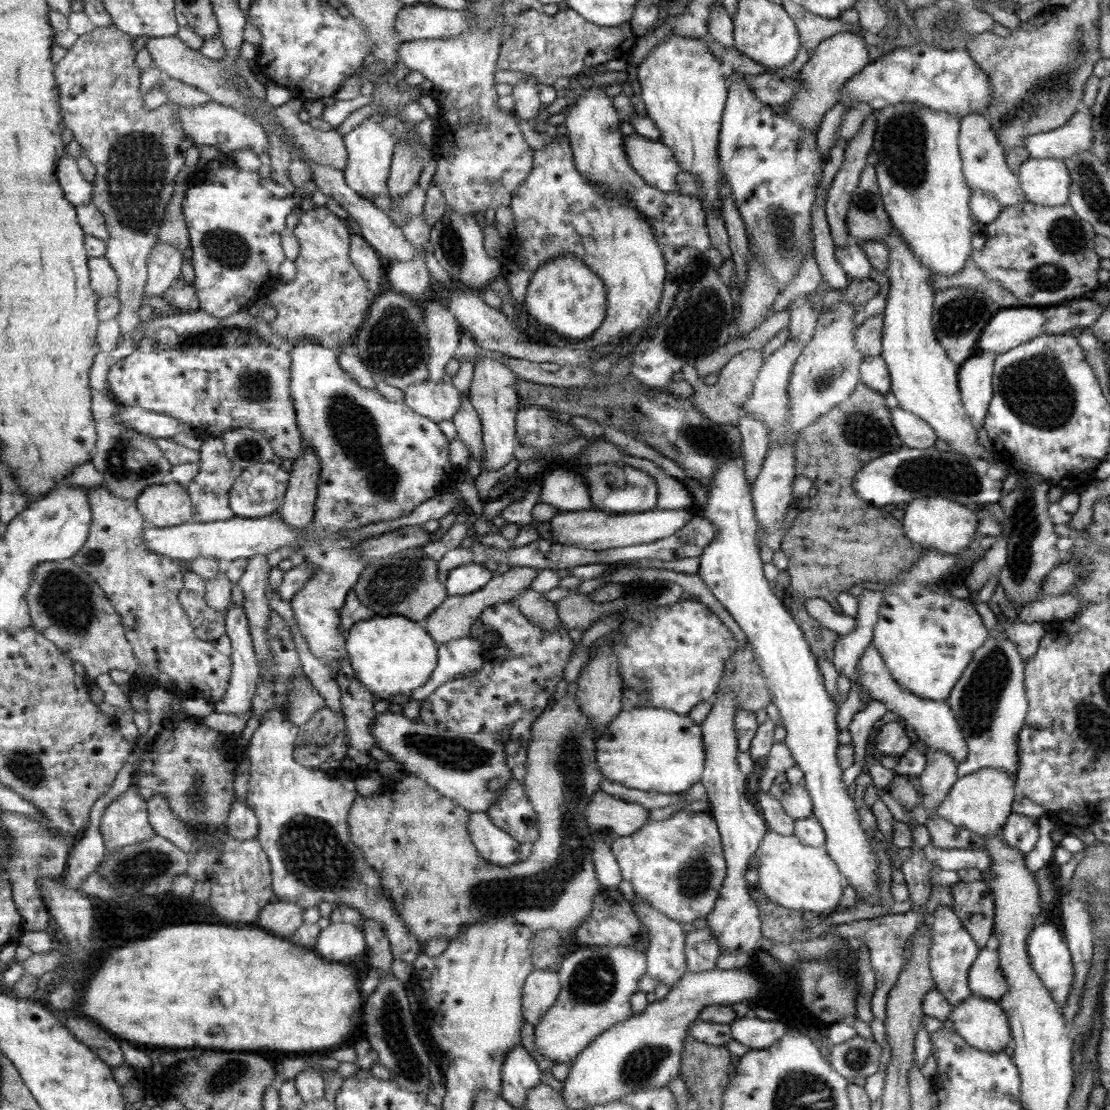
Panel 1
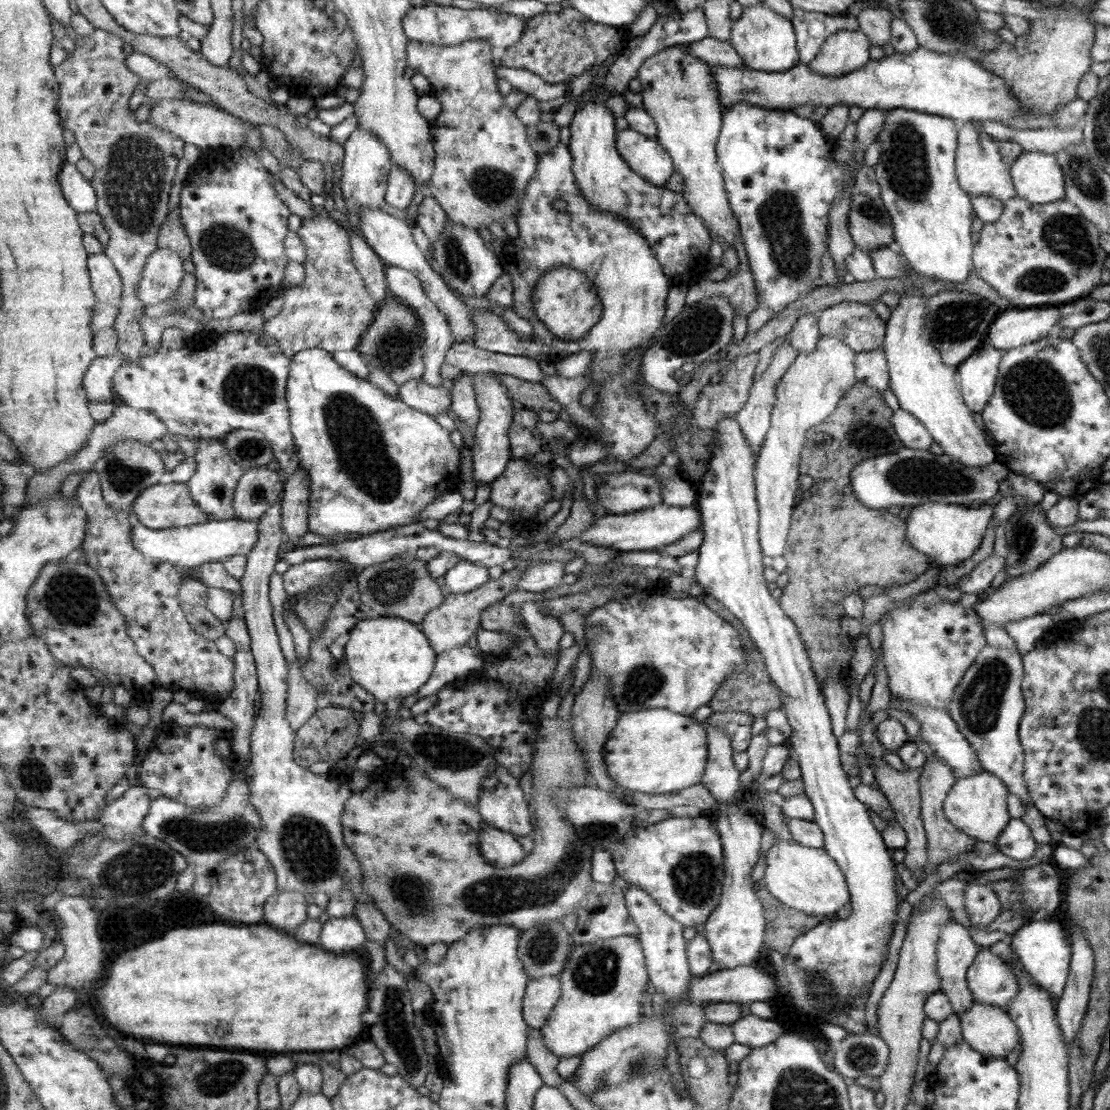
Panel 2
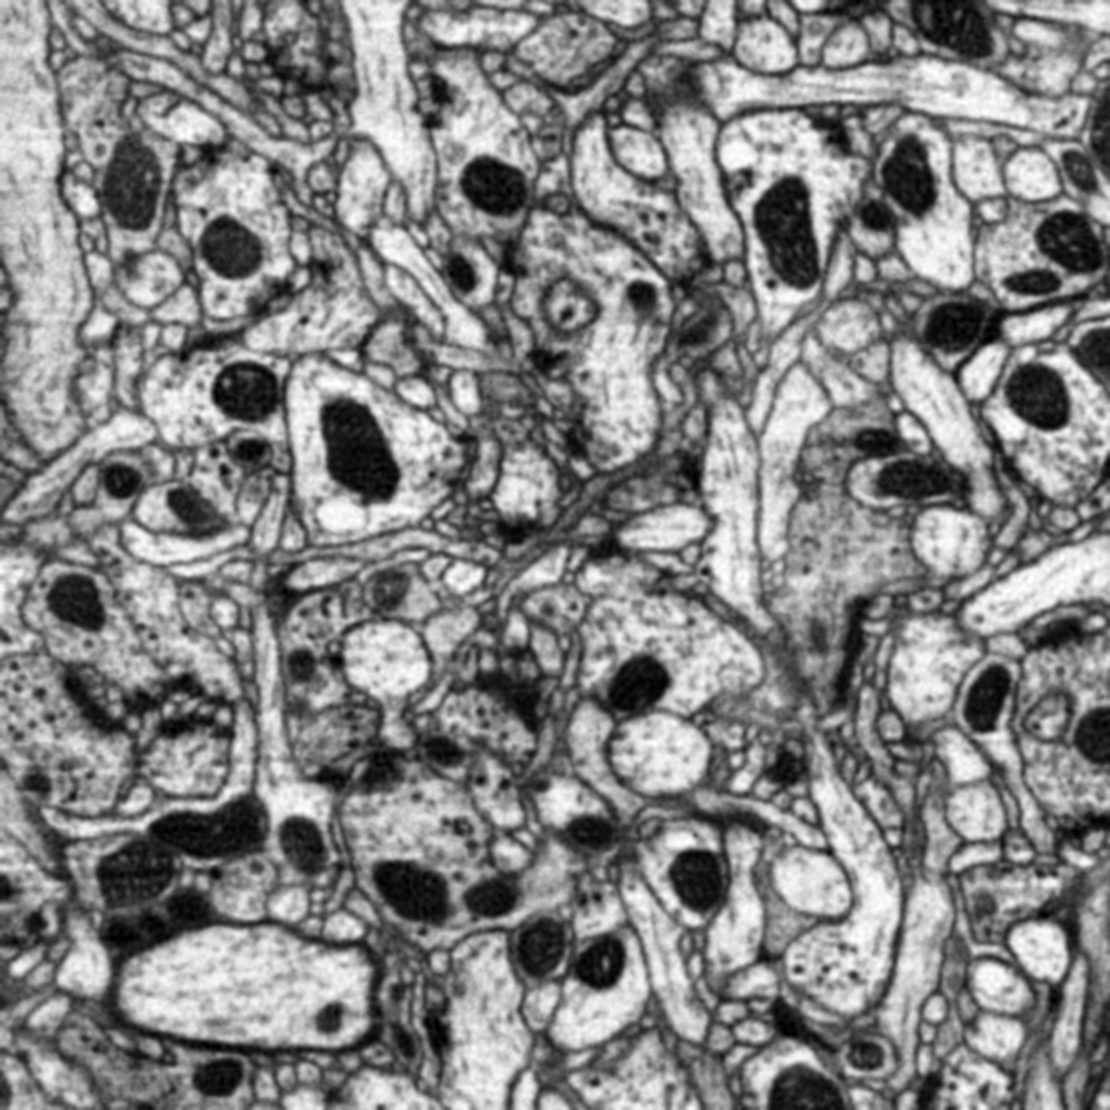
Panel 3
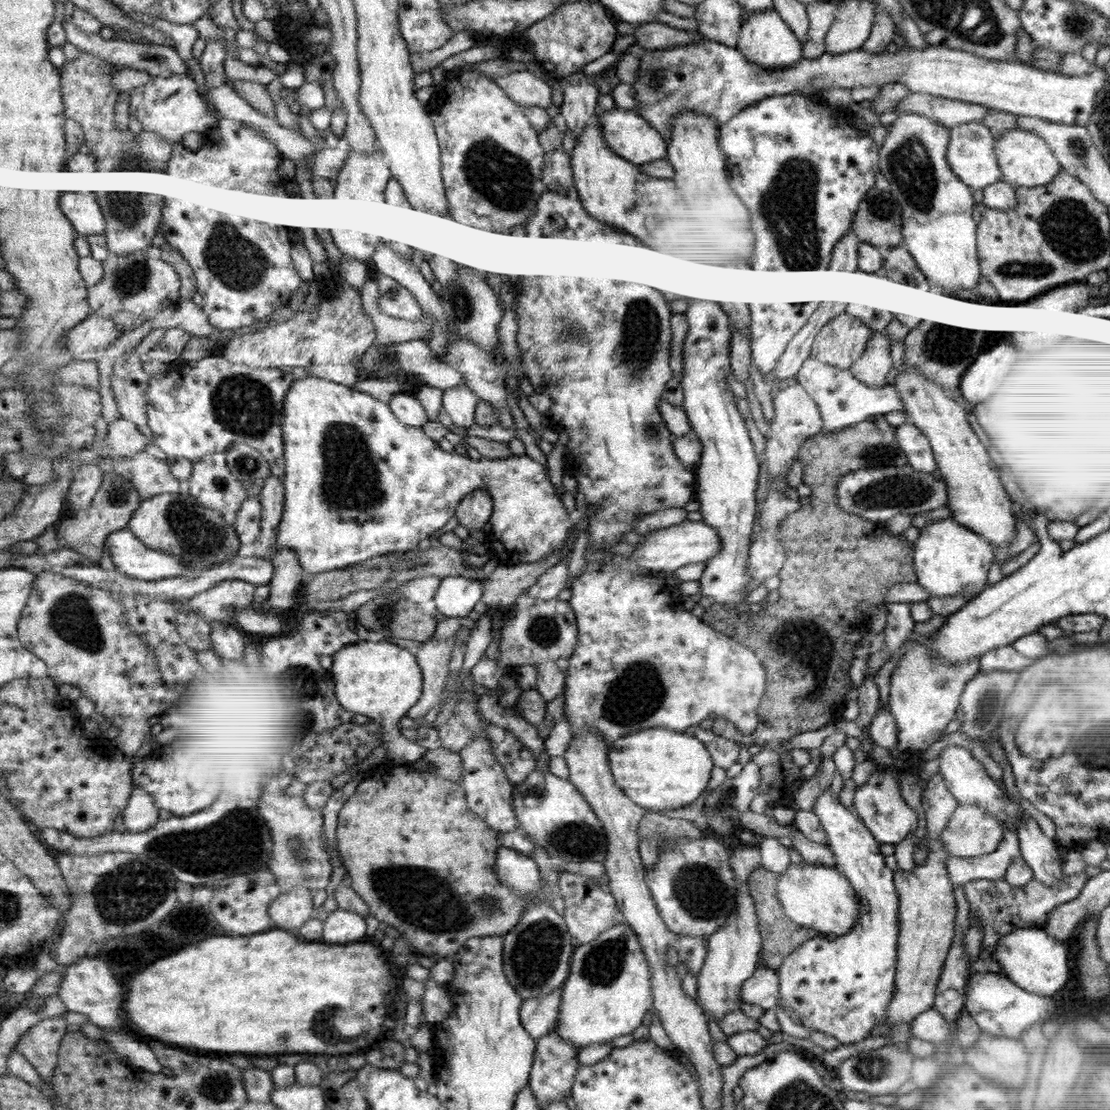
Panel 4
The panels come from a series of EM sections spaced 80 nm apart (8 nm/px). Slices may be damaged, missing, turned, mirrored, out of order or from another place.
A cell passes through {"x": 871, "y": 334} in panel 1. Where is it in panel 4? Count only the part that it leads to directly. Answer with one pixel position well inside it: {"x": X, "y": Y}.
{"x": 840, "y": 343}

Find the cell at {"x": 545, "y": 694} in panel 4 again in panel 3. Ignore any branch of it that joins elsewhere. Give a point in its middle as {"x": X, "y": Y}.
{"x": 545, "y": 646}

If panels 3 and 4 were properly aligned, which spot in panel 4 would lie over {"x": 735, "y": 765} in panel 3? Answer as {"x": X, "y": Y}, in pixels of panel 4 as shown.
{"x": 733, "y": 777}

